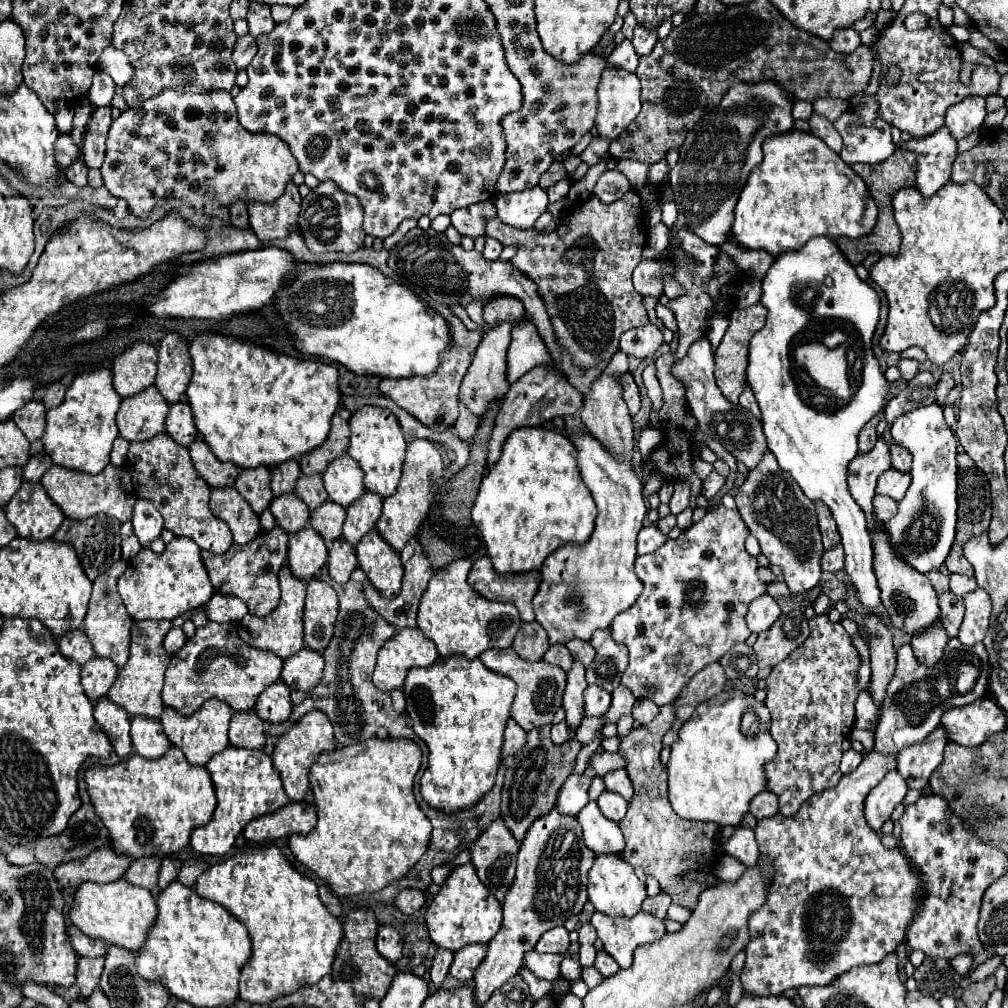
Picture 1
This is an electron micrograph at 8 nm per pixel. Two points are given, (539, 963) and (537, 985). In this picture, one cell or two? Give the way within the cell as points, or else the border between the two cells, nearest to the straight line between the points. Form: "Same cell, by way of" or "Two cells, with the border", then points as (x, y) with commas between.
Two cells, with the border (523, 966), (529, 968), (530, 971), (533, 971), (537, 978), (552, 981)

